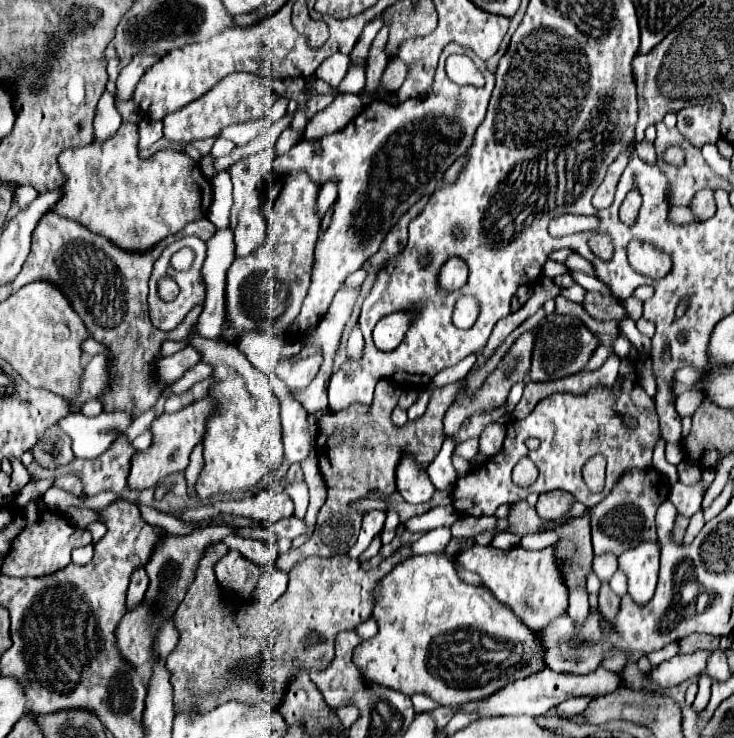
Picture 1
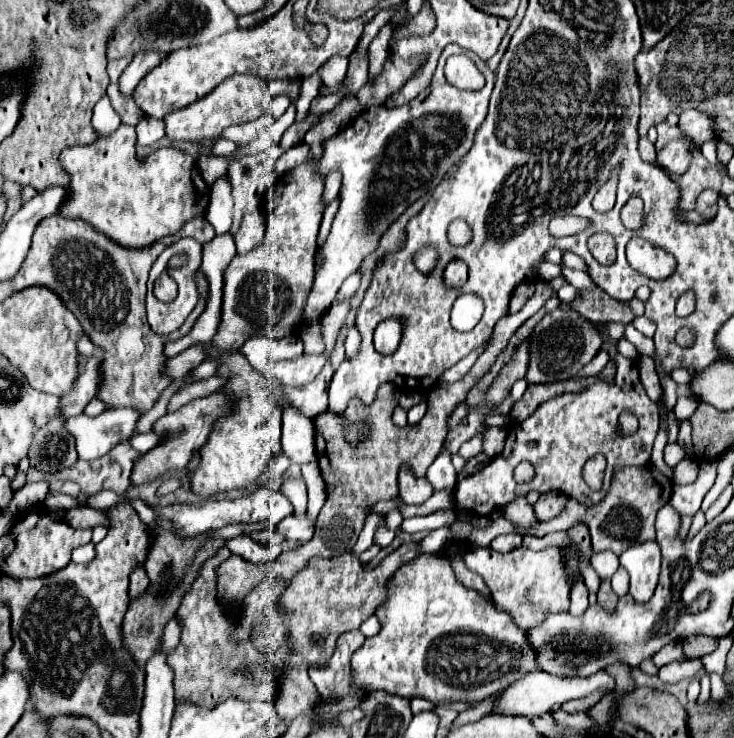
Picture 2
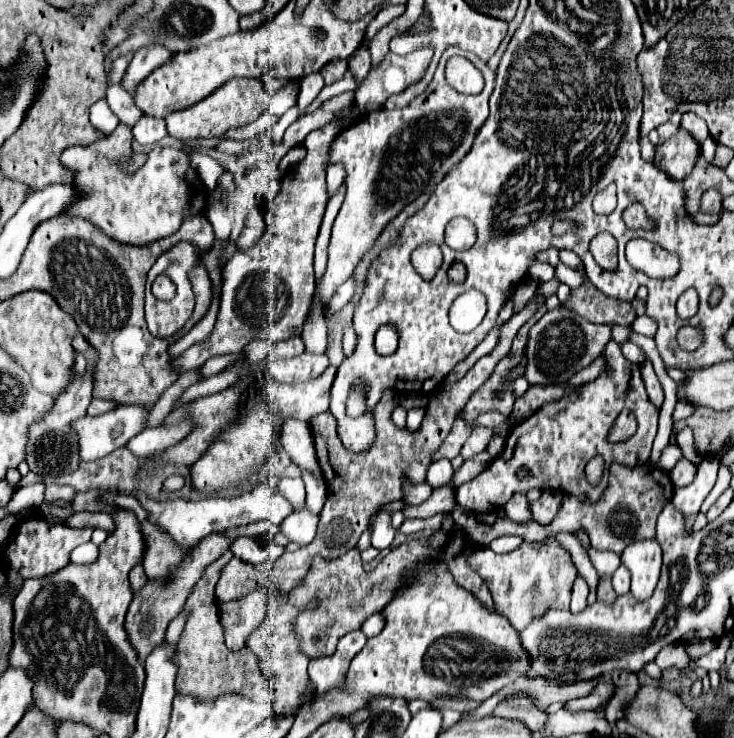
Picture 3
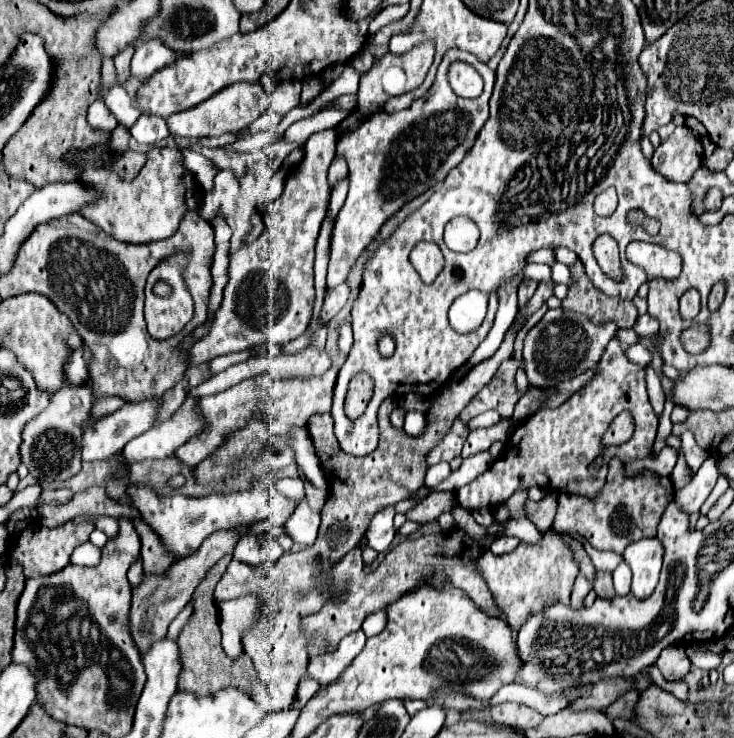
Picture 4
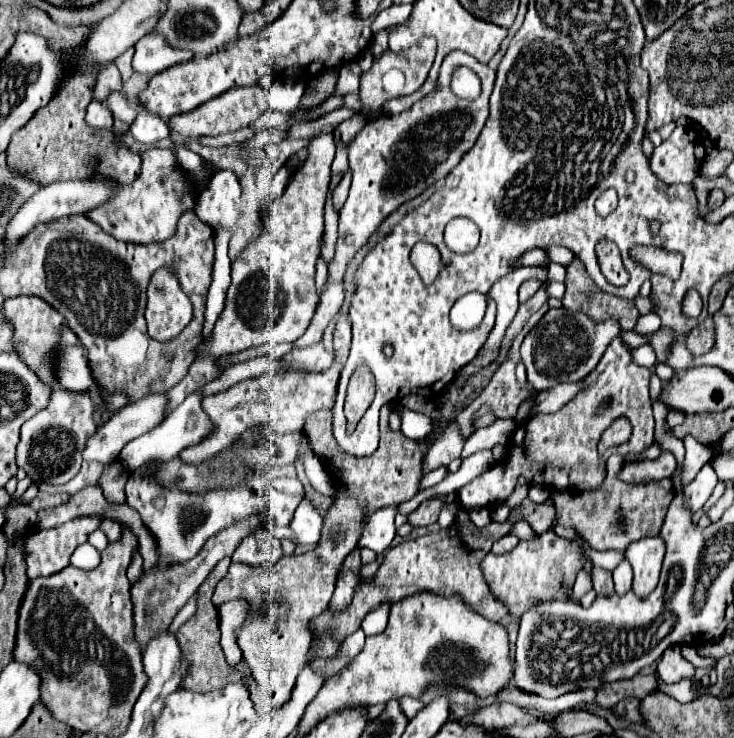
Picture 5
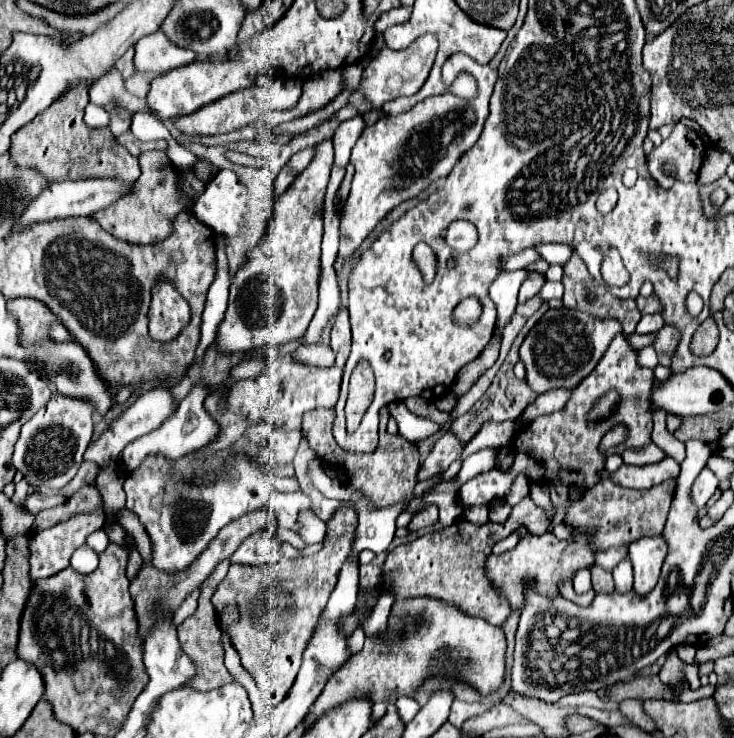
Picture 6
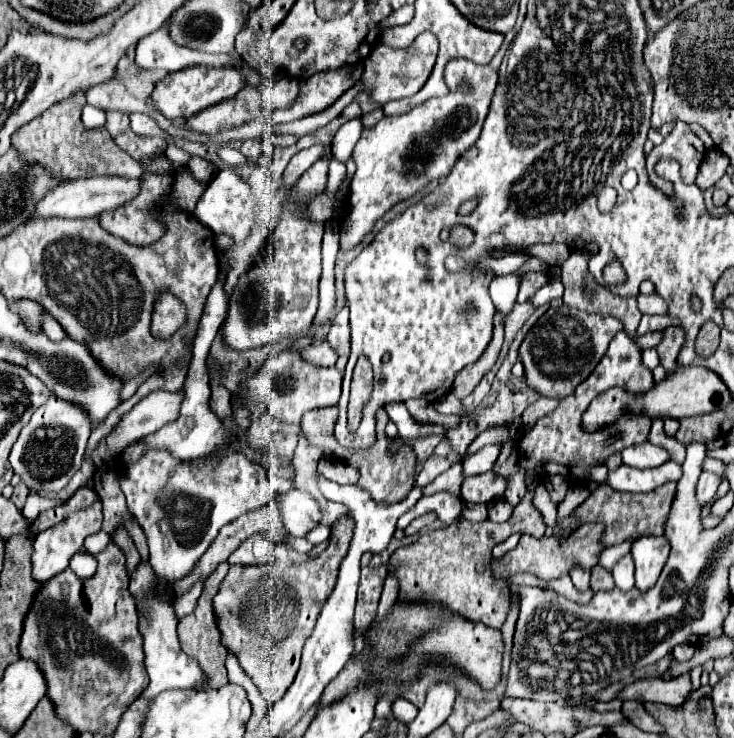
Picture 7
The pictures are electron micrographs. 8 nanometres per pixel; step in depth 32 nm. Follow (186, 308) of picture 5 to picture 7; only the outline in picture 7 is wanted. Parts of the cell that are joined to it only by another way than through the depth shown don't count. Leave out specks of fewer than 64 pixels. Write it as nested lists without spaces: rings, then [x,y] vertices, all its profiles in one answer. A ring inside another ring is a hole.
[[[162,294],[156,302],[154,316],[152,316],[152,334],[158,338],[168,338],[172,336],[182,326],[186,324],[186,310],[184,304],[174,298],[172,294]]]

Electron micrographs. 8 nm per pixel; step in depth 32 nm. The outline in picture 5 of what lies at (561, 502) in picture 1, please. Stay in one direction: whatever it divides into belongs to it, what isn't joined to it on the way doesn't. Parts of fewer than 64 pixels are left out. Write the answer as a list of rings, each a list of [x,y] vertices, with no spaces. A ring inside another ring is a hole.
[[[526,498],[516,510],[512,510],[512,514],[518,516],[516,520],[526,520],[536,534],[544,534],[552,526],[554,506],[550,506],[550,504],[538,506],[538,504],[534,504],[532,500]]]

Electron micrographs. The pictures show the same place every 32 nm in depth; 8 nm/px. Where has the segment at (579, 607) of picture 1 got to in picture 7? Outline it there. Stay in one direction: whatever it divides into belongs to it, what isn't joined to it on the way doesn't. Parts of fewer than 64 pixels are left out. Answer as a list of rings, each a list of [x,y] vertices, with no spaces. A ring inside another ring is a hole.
[[[572,566],[570,568],[570,578],[572,578],[572,582],[574,582],[574,586],[578,588],[578,590],[588,590],[588,582],[590,582],[590,570],[584,570],[584,568],[580,568],[580,566]]]

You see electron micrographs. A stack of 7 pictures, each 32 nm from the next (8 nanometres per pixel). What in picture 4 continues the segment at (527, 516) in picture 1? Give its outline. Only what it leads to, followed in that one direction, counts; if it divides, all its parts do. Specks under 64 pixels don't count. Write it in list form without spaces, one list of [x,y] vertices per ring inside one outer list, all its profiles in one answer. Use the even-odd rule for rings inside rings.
[[[516,490],[516,494],[512,494],[512,498],[508,498],[506,506],[510,510],[512,518],[524,518],[524,502],[526,502],[526,490]]]

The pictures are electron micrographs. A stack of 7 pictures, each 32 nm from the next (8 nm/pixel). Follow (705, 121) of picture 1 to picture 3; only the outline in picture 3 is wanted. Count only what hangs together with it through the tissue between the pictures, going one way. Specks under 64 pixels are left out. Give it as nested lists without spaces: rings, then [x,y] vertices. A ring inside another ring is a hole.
[[[682,114],[682,124],[686,126],[686,130],[698,140],[704,142],[706,138],[710,138],[710,132],[706,128],[706,122],[702,118],[698,118],[696,114]]]

